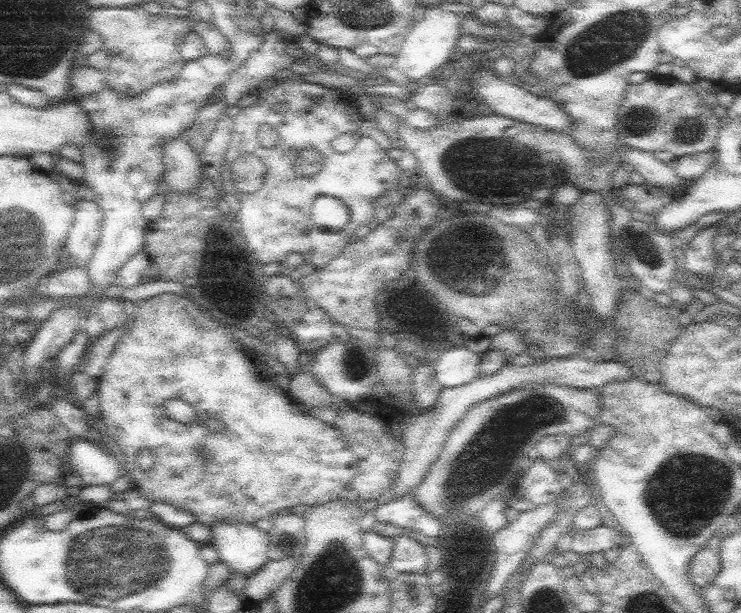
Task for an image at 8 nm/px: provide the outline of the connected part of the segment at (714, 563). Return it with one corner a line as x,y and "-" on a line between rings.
715,533
690,562
690,579
696,585
708,588
716,580
715,576
722,566
721,544
722,540

